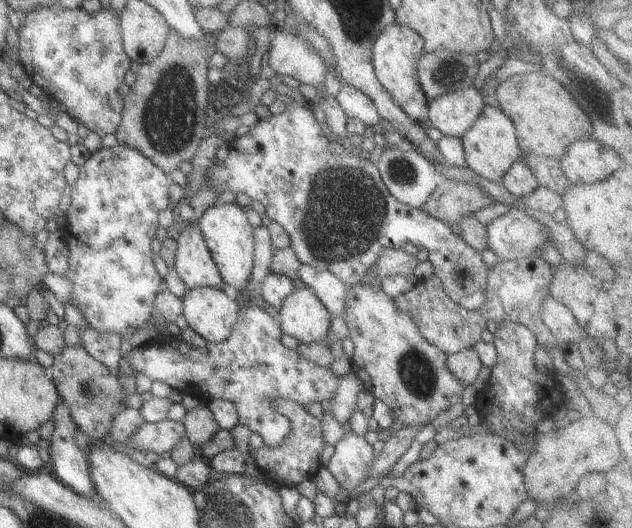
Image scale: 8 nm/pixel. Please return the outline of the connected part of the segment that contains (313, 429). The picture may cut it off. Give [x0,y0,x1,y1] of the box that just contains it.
[250,398,325,487]

